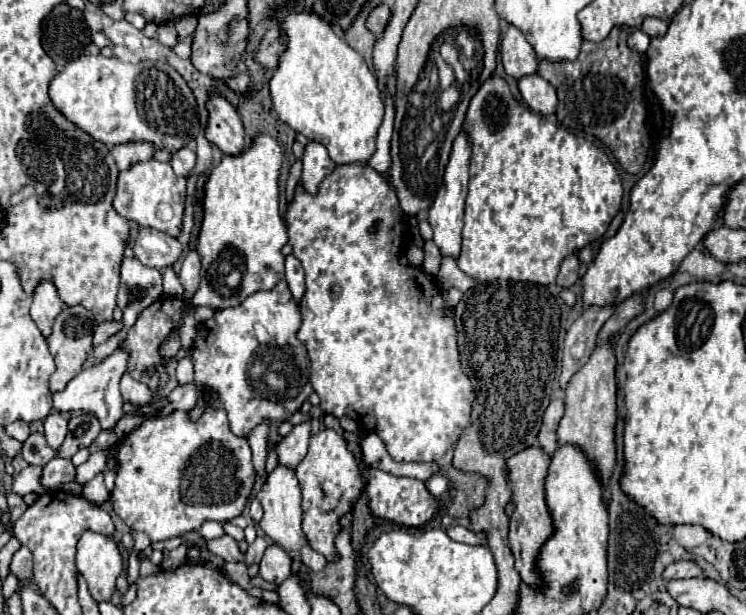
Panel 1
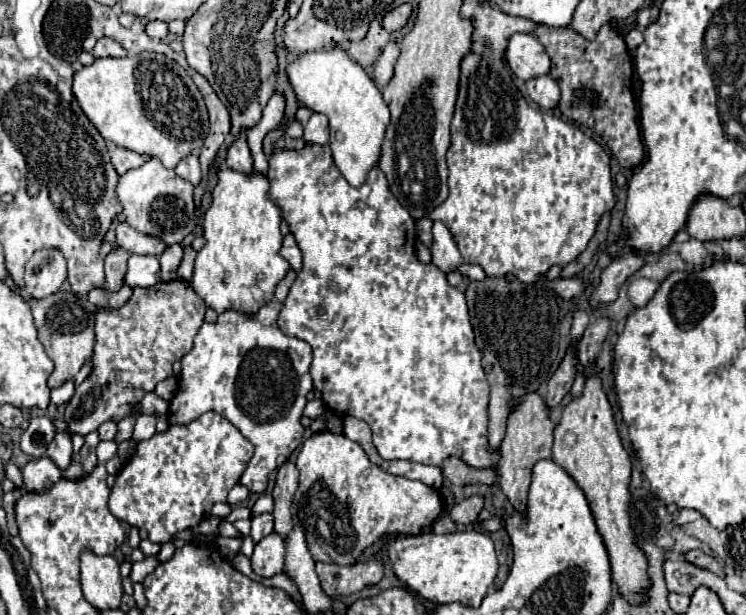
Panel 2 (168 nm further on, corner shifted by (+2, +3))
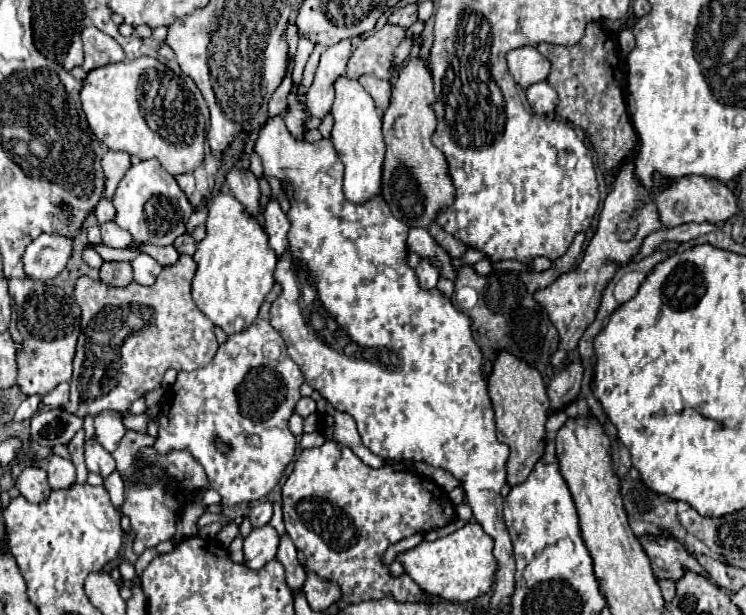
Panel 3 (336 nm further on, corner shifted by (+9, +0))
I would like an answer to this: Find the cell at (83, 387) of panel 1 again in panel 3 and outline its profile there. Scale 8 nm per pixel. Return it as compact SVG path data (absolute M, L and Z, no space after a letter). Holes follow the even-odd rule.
M97 438L85 440L85 462L87 470L97 470L103 478L107 478L115 470L113 456L97 442Z

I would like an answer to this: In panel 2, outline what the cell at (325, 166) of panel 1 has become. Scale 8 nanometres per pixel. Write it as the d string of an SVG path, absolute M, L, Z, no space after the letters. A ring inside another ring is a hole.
M312 113L304 125L306 143L328 143L328 117L324 113Z

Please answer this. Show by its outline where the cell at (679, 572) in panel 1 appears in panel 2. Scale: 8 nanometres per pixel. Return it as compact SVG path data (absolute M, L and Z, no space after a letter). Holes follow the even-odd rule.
M698 549L688 551L688 553L684 555L684 559L690 561L690 563L696 563L698 567L704 567L704 569L708 569L708 571L712 571L712 573L724 577L724 569L722 569L722 565L720 565L712 555L706 555L704 551L698 551Z

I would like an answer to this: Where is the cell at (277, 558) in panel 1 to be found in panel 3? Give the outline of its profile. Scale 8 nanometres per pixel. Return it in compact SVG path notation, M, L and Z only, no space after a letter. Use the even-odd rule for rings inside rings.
M269 524L255 528L245 538L245 544L243 544L247 568L261 570L261 566L265 566L265 562L275 558L277 546L279 546L279 534L275 532L275 528L271 528Z

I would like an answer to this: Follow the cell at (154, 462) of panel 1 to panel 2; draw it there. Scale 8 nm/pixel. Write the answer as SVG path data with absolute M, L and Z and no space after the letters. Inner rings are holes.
M210 411L190 425L170 425L166 433L156 433L148 441L140 441L136 453L126 461L122 471L116 477L114 487L110 489L108 507L112 515L128 525L148 531L152 543L168 543L178 531L198 525L210 515L214 503L226 503L228 491L240 481L248 459L252 457L252 443L236 431L222 415Z

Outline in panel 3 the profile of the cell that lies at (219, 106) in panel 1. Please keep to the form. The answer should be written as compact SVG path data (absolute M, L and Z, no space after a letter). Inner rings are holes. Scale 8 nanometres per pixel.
M233 168L227 174L227 184L233 192L233 196L247 208L249 214L257 214L259 212L259 186L257 186L257 178L253 176L253 172L249 168Z

